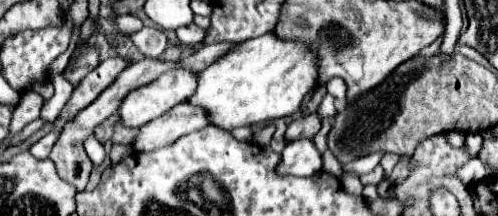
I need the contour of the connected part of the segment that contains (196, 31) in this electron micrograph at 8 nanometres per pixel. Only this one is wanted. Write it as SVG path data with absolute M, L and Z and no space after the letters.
M189 24L178 28L175 32L179 41L185 45L203 44L205 40L205 30L197 24Z

